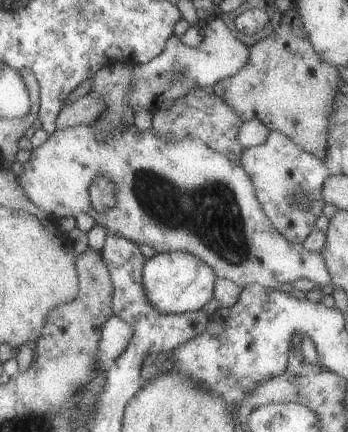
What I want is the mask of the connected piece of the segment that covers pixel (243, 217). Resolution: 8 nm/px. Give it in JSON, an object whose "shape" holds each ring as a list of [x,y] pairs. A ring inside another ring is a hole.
{"shape":[[[93,121],[87,126],[77,124],[63,130],[56,128],[39,148],[30,150],[29,159],[22,165],[21,174],[16,178],[19,186],[37,208],[55,220],[87,212],[87,216],[104,227],[107,233],[122,236],[137,246],[145,244],[157,253],[181,251],[193,254],[215,272],[217,279],[227,279],[241,289],[252,284],[275,289],[278,284],[291,284],[299,278],[305,278],[319,288],[331,284],[320,252],[311,252],[299,243],[289,242],[271,226],[255,198],[251,179],[241,165],[195,138],[167,142],[155,136],[151,129],[140,131],[137,128],[103,132]],[[97,176],[107,176],[115,186],[115,204],[103,214],[93,210],[88,193],[91,180]]]}

